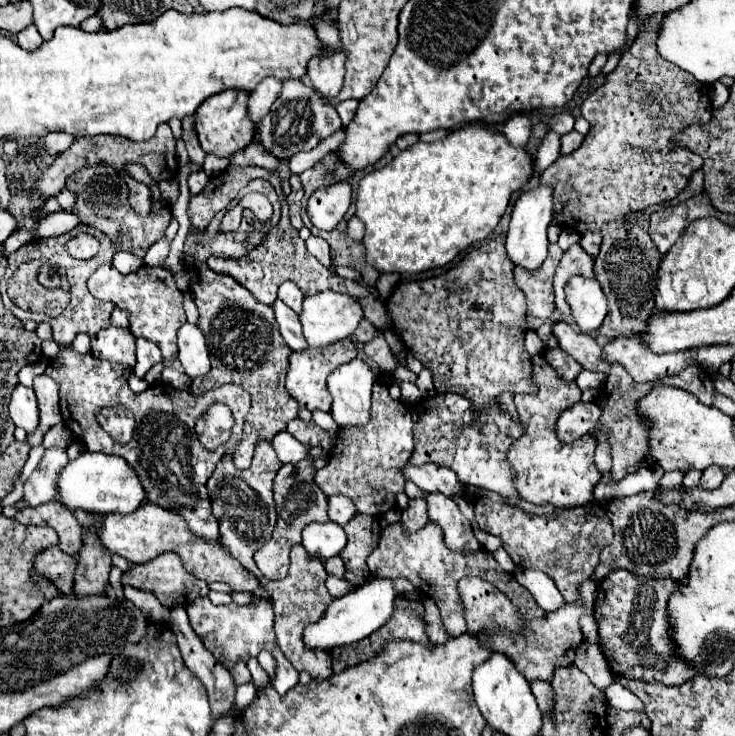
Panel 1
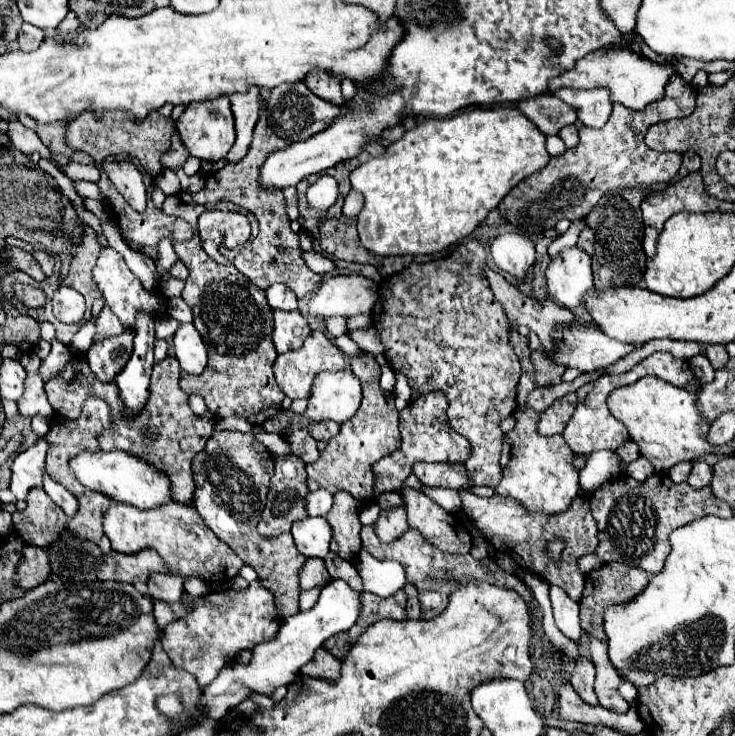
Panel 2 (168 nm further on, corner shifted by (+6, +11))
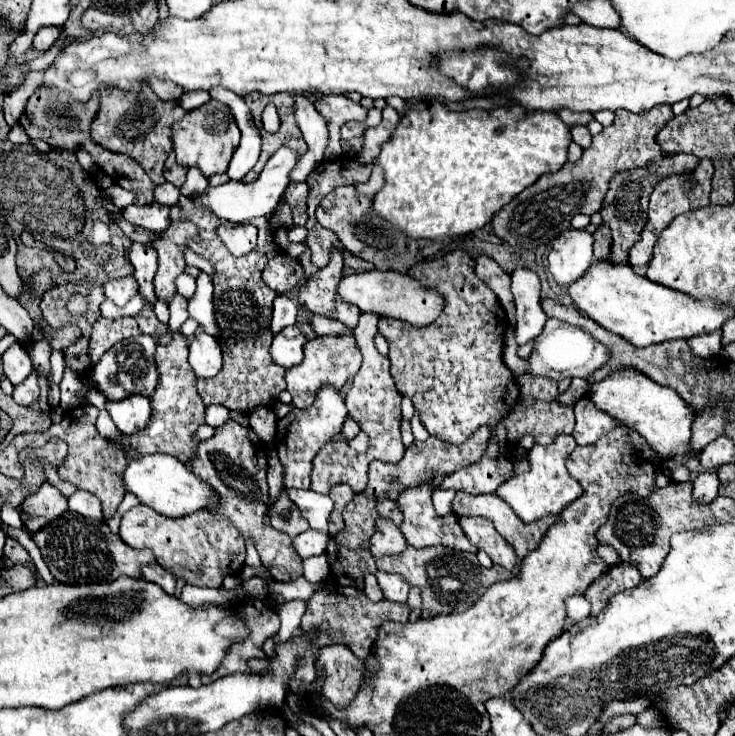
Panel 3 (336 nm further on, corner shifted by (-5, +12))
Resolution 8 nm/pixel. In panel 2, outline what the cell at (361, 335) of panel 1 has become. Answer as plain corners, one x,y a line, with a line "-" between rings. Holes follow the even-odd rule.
329,317
325,319
325,331
331,335
331,337
339,337
345,333
345,319
343,317

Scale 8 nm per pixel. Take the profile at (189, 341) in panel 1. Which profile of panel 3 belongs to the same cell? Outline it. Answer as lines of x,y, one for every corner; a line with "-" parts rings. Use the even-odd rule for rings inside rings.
200,332
190,342
190,366
194,368
196,376
212,378
222,368
222,350
214,336

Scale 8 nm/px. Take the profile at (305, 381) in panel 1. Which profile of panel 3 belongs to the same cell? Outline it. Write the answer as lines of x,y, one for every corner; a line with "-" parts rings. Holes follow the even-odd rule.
318,336
306,342
304,360
300,362
300,366
292,366
290,370
286,370
286,384
288,384
288,392
292,394
292,404
296,408
308,408
314,402
314,396
324,382
330,382
336,388
340,388
350,378
356,376
360,364
362,364
362,354
354,342
354,336
342,336
342,338

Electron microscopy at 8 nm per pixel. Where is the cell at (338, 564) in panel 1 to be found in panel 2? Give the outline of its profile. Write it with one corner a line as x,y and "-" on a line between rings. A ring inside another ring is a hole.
329,553
329,557
325,557
325,565
327,565
327,571
331,573
333,579
343,579
347,585
351,585
351,589
357,589
357,591
363,591
363,583
361,583
361,577
355,569
353,563
337,557
337,553

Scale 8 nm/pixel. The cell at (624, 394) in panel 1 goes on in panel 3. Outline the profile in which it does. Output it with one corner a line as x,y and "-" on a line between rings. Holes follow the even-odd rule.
582,396
574,404
574,414
576,414
576,428
572,436
578,446
594,444
598,438
606,436
618,426
618,420
614,420
608,412
598,410
588,396

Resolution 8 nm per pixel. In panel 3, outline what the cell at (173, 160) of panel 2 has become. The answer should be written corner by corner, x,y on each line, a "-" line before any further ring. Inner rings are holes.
170,152
170,154
168,154
168,158
166,158
164,176
166,176
166,180
168,180
168,182
172,182
172,184
176,184
176,186
182,186
182,184
184,184
184,180
186,180
186,168
184,168
182,164
178,164
178,162
176,162
174,152

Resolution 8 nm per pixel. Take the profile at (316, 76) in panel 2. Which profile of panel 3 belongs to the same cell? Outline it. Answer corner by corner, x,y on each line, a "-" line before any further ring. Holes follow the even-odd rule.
344,94
320,96
316,100
316,108
328,120
328,126
330,126
330,142
326,146
324,158
336,158
336,156
342,154
342,148
340,148
340,126
344,122
348,122
348,120
364,122
368,110
364,110
360,104
352,102

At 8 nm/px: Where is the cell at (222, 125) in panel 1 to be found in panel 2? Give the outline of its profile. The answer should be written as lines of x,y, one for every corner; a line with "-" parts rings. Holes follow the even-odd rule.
223,95
213,101
197,103
197,105
187,105
183,115
175,123
177,133
181,137
181,143
189,151
189,155
201,159
201,161
219,161
229,153
233,147
233,113
229,109
229,99

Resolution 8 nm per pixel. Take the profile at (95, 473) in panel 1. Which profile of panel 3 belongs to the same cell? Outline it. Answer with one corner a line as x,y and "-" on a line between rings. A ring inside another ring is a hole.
152,454
152,456
142,456
138,460
130,460
126,470
122,472
122,484
128,492
136,494
136,498
142,504
170,518
180,518
184,514
208,508
208,504
216,500
212,488
206,482
202,484
202,480
196,478
186,464
182,464
180,460
168,454

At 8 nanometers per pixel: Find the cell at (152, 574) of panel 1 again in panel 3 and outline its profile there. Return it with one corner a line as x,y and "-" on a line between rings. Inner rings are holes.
66,512
40,532
32,534
40,546
42,558
48,564
52,576
64,584
96,584
112,582
120,576
140,578
140,568
144,564
156,564
156,558
148,550
134,550
126,546
120,536
108,530
106,522
88,520
76,512

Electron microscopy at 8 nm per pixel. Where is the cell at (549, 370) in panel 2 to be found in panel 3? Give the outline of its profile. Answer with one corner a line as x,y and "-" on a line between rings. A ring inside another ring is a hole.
524,374
518,376
518,384
520,384
520,394
522,396
534,396
538,400
554,400
558,394
562,394
564,390
568,390
570,380
548,380
546,376
532,376
532,374

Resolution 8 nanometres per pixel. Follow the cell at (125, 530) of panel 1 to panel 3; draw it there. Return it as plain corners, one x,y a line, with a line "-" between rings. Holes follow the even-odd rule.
138,504
122,516
120,538
132,548
150,548
156,560
168,572
172,572
176,578
184,578
192,586
220,588
226,576
238,576
244,570
244,538
226,518
212,516
208,510
198,510
180,518
168,518
144,504

